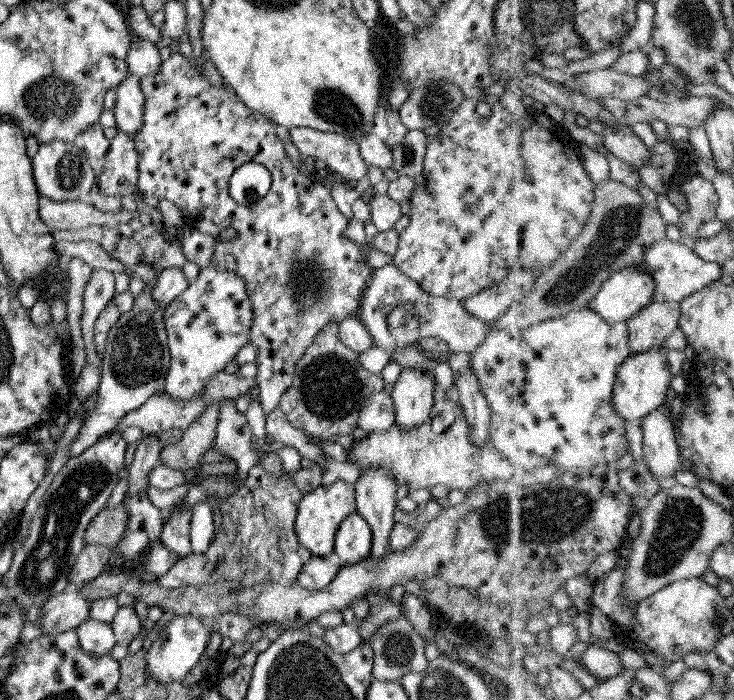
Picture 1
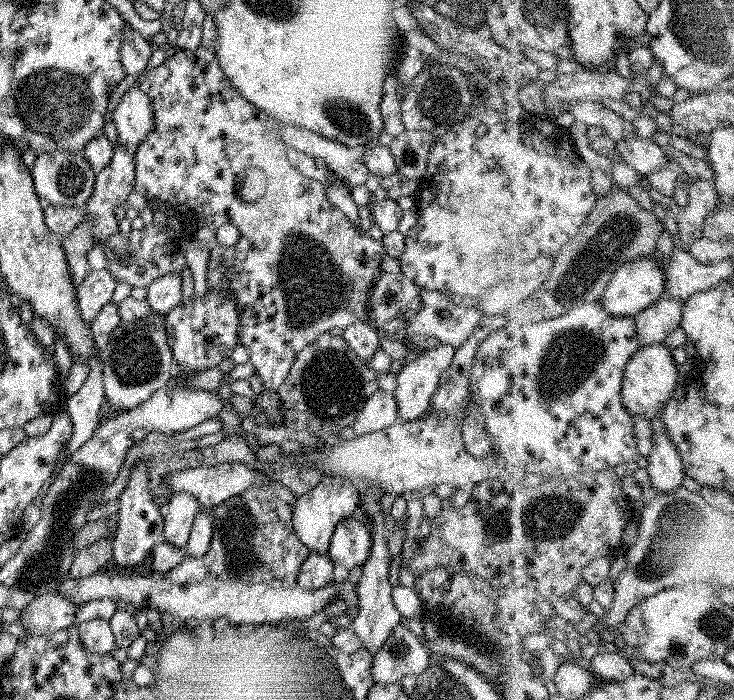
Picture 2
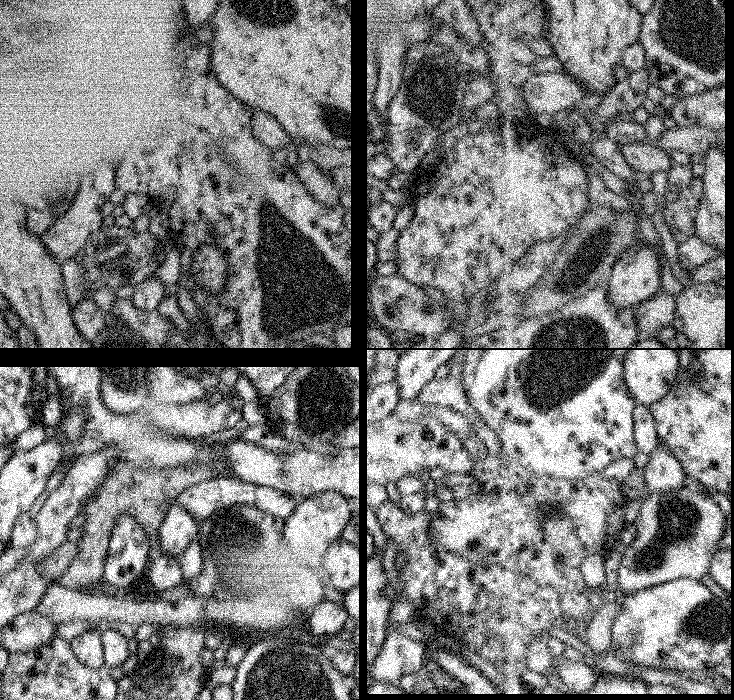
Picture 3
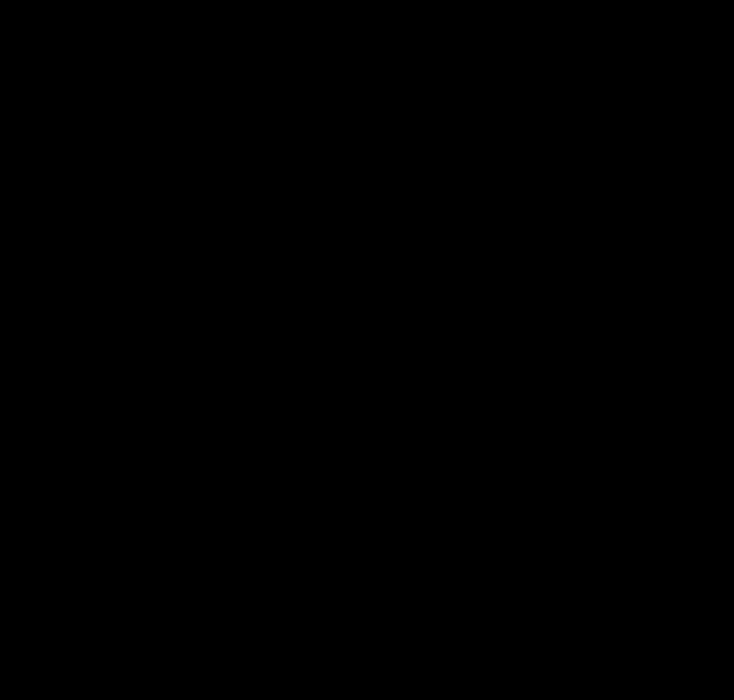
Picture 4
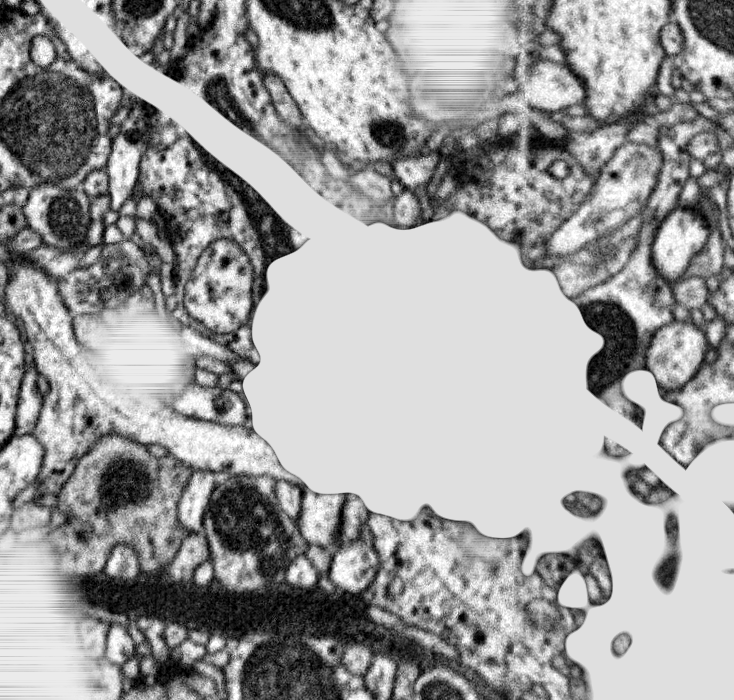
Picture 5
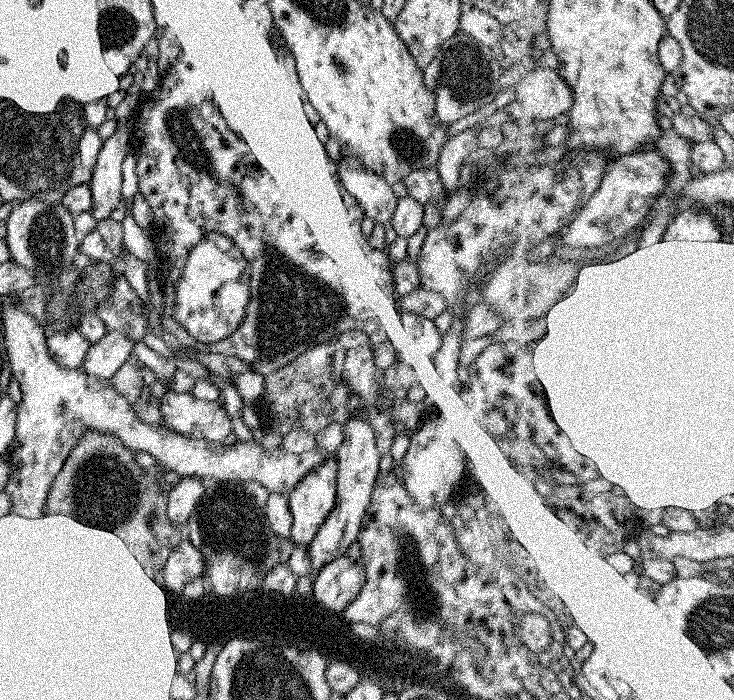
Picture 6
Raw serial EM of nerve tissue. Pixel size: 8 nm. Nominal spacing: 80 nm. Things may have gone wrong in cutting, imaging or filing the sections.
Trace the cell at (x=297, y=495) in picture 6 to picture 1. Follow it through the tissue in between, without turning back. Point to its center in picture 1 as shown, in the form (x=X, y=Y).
(x=319, y=513)

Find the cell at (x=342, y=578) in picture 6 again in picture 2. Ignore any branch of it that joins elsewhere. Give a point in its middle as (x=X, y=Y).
(x=351, y=544)

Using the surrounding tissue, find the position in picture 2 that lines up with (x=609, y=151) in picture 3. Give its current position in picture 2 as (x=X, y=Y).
(x=618, y=153)

